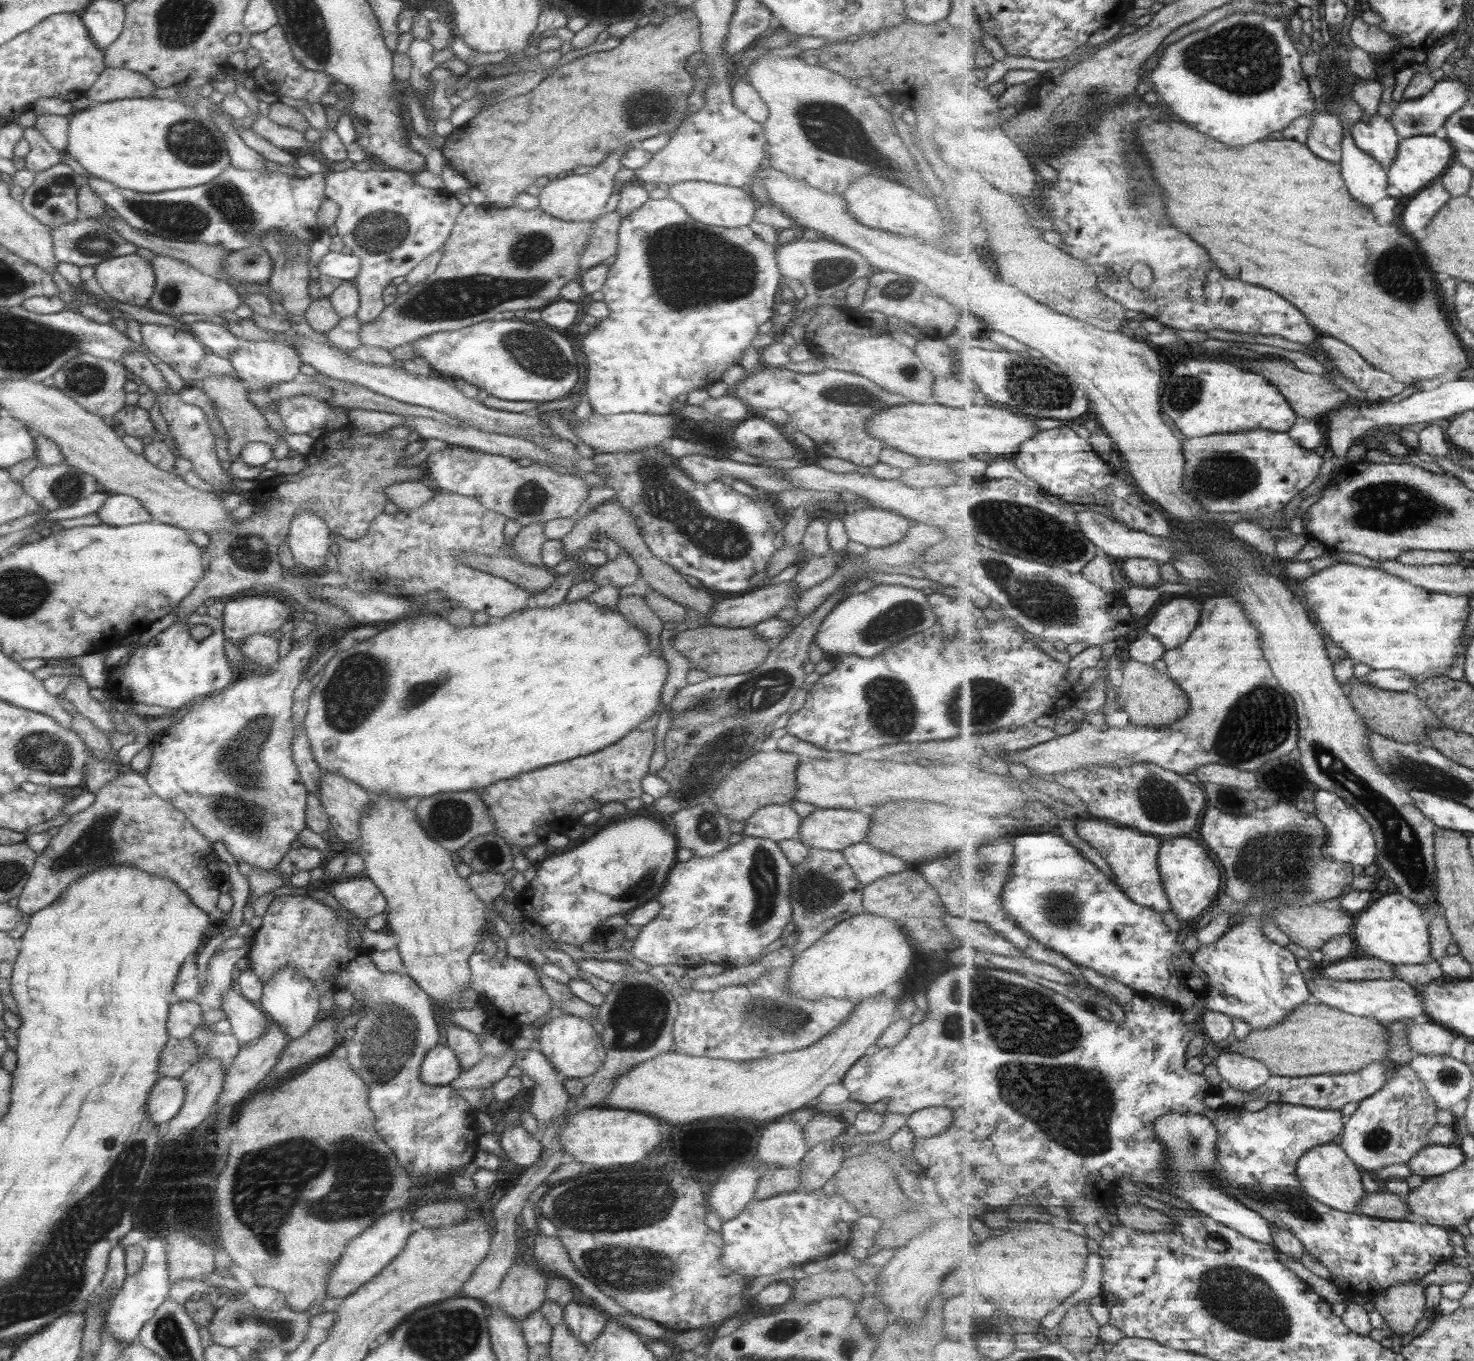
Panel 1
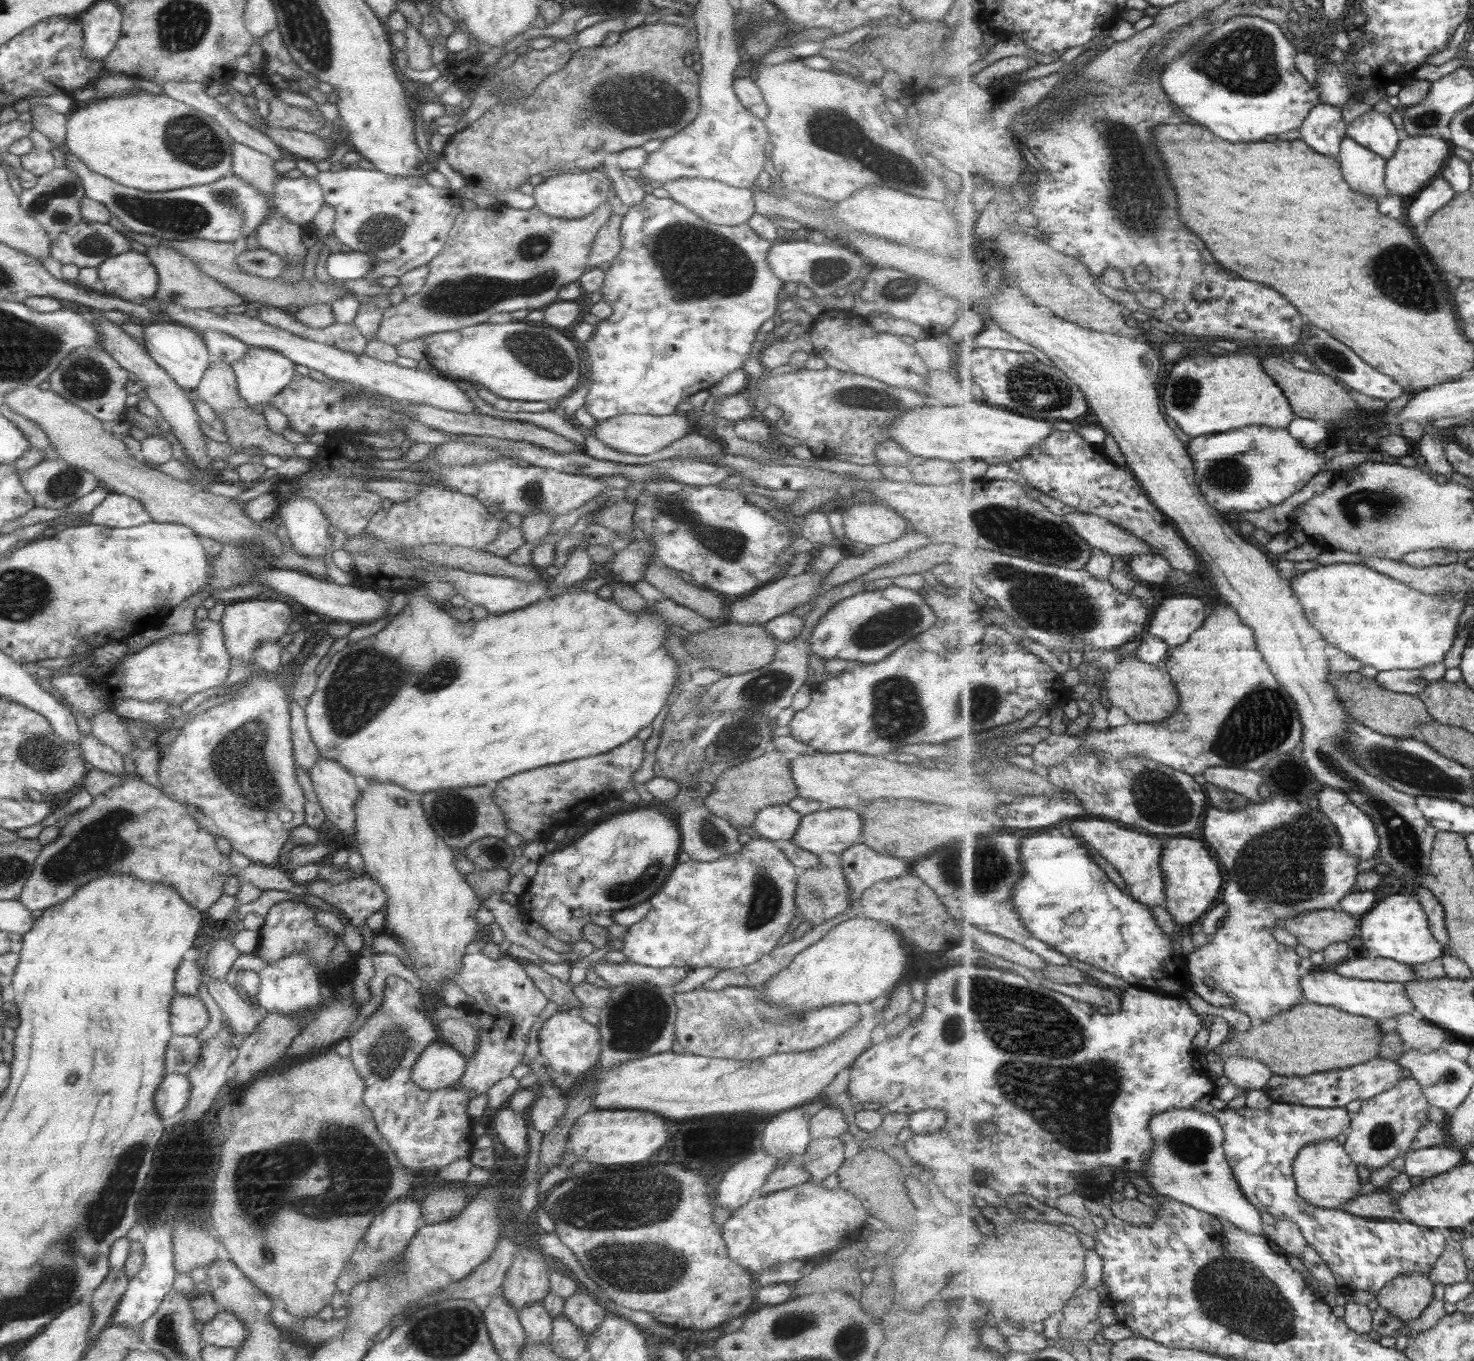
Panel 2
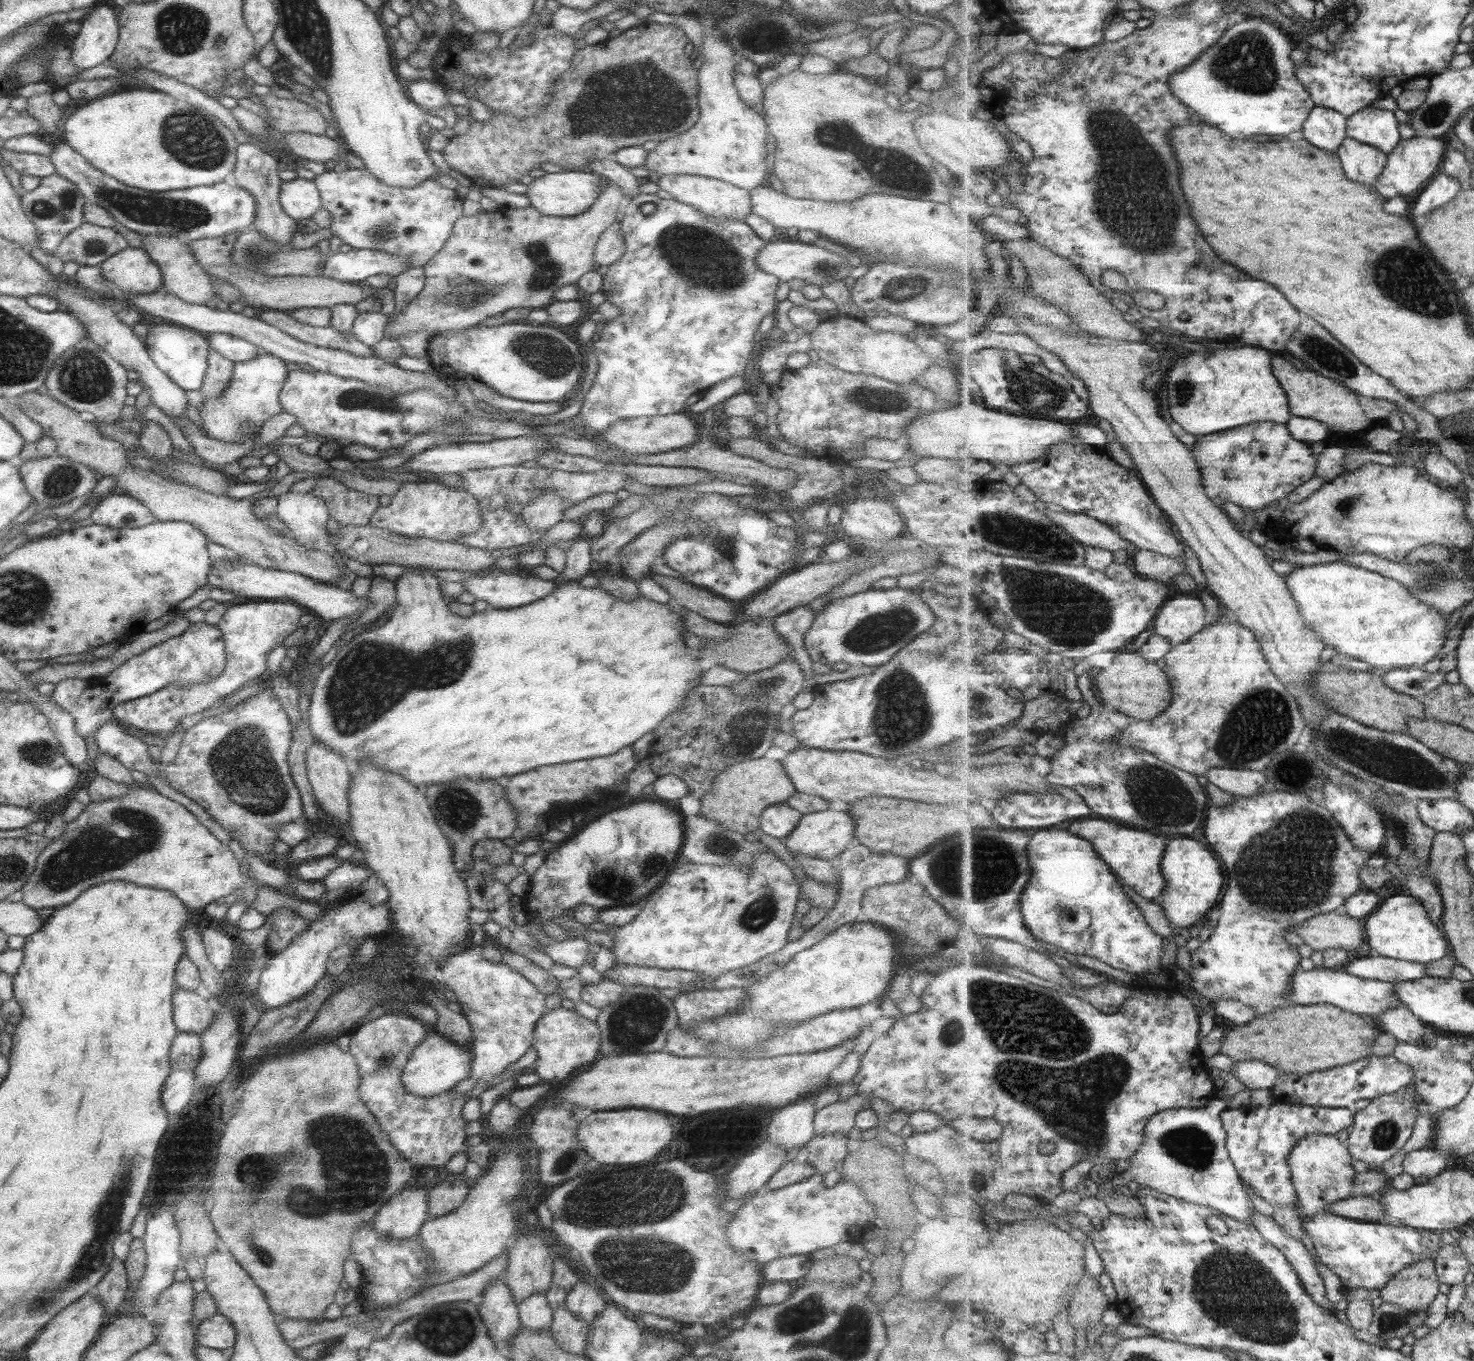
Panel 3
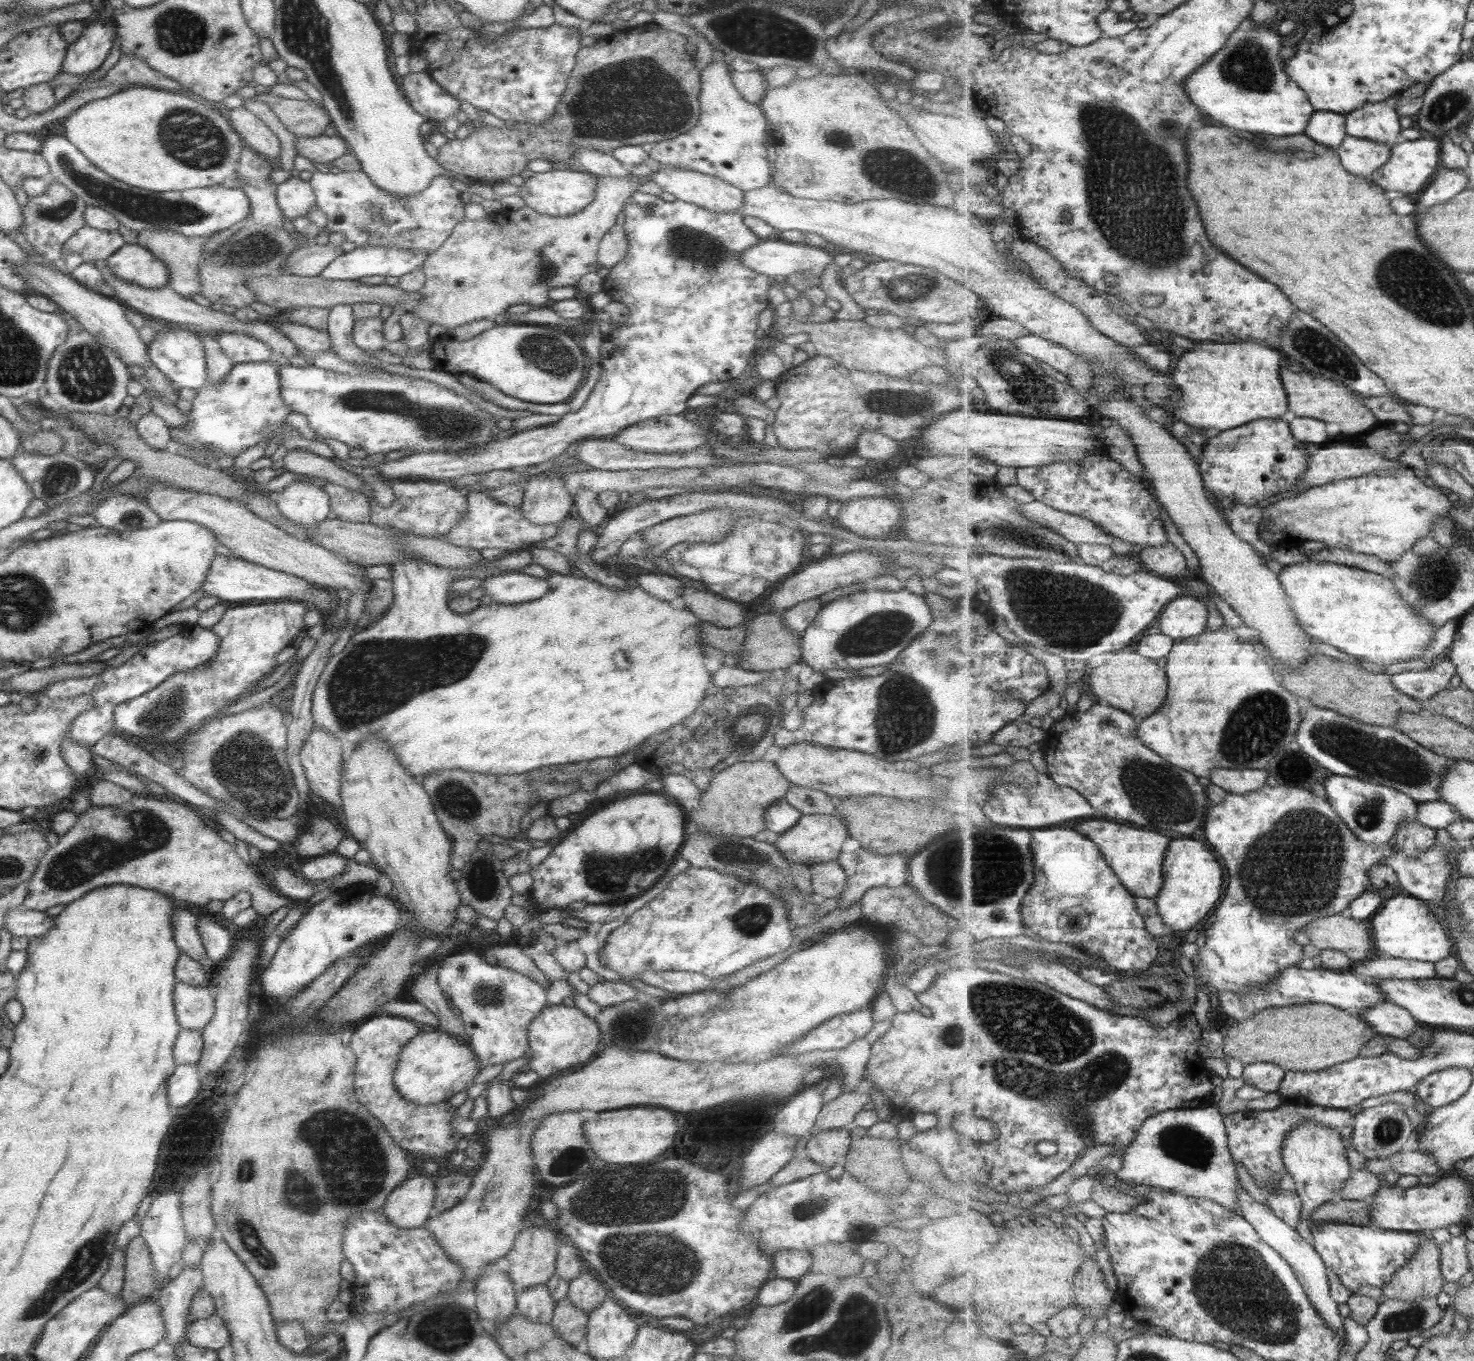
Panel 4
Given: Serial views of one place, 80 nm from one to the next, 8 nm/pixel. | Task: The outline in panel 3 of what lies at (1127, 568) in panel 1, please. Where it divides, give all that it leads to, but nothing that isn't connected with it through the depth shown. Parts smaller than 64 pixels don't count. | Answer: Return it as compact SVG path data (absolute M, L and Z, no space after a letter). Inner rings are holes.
M1137 549L1132 553L1134 573L1148 576L1159 582L1167 582L1173 576L1185 573L1183 558L1171 558L1149 549Z

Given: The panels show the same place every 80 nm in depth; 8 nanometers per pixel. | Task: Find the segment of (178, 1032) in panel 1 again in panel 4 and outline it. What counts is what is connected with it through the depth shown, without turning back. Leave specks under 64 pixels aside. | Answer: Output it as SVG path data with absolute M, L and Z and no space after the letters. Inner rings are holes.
M176 982L172 990L172 1001L180 1029L200 1031L214 1013L211 986L189 986L184 982Z

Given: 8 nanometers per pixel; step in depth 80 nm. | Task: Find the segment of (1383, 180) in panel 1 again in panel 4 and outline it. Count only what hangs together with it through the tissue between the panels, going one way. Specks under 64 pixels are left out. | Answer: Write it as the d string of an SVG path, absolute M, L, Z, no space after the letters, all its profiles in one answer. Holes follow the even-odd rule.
M1347 135L1337 149L1343 166L1355 176L1371 179L1372 174L1379 170L1391 158L1393 146L1373 142L1365 138Z

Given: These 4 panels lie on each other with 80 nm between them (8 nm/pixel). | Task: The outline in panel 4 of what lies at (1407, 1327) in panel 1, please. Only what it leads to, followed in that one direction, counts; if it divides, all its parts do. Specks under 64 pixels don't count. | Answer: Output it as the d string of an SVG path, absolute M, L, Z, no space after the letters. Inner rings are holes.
M1434 1239L1425 1240L1417 1254L1397 1273L1383 1291L1386 1299L1415 1301L1437 1297L1447 1282L1442 1272L1442 1249Z

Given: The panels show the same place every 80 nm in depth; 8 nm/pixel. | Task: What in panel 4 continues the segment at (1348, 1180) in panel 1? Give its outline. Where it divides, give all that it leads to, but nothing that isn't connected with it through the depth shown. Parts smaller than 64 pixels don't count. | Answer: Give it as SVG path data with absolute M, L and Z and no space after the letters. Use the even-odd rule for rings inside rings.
M1304 1120L1289 1134L1283 1149L1284 1163L1290 1175L1290 1182L1303 1201L1301 1218L1295 1229L1305 1241L1314 1241L1310 1227L1313 1213L1322 1204L1341 1199L1341 1191L1354 1171L1347 1158L1345 1141L1335 1128L1327 1128L1320 1122Z

